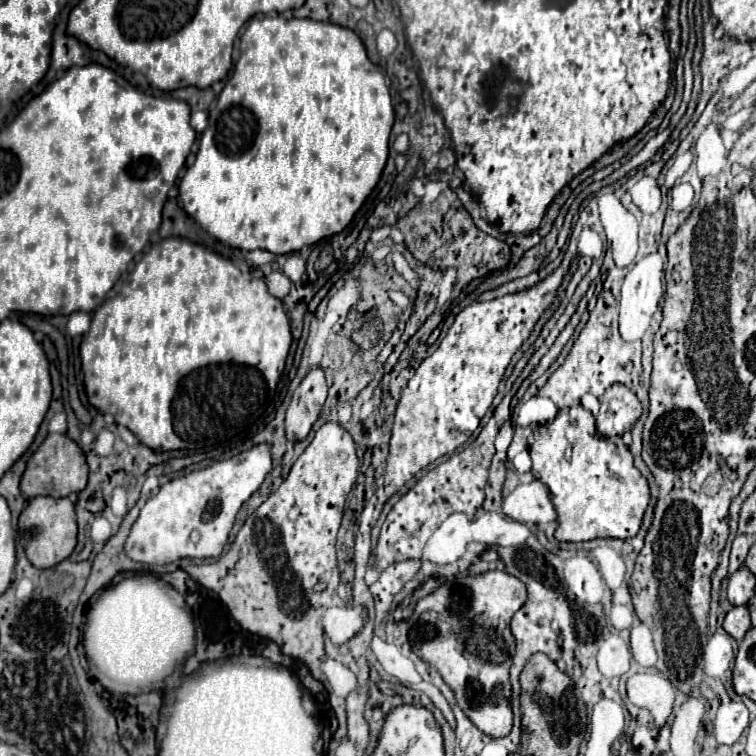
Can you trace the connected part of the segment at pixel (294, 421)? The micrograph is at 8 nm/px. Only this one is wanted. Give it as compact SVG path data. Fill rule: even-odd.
M320 368L310 370L310 374L302 380L298 390L294 392L294 398L286 412L288 442L294 444L300 440L306 440L314 422L318 420L318 414L326 400L326 392L328 392L328 386L326 386L324 372Z

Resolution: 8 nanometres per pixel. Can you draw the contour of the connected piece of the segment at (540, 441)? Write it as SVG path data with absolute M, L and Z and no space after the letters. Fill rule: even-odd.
M582 406L576 408L564 408L560 414L534 430L534 444L530 446L532 456L532 472L538 480L542 480L550 494L552 502L558 514L558 528L556 528L556 540L562 542L586 542L594 538L634 538L642 526L642 516L648 508L650 490L646 478L638 472L638 468L632 462L630 450L624 446L622 438L616 436L614 442L600 436L596 432L594 416L584 410Z

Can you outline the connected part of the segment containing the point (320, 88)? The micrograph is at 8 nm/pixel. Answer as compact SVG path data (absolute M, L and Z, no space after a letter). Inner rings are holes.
M282 16L252 18L246 32L242 34L240 50L242 56L236 62L232 78L218 96L216 108L210 108L208 114L210 124L200 138L196 162L186 170L178 186L182 206L210 236L218 238L220 242L226 242L232 248L240 248L240 250L262 248L278 256L298 252L304 246L312 246L328 236L340 234L352 222L354 214L366 202L366 198L370 196L370 192L374 190L374 186L382 176L388 158L388 138L394 124L394 106L384 76L386 72L368 58L362 40L352 30L328 22L316 22L310 18L290 18L290 20L284 20Z

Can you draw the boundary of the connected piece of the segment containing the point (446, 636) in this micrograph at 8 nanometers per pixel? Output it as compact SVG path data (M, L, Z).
M492 570L480 576L458 576L442 584L436 592L422 598L414 610L414 624L410 628L412 652L418 654L424 662L438 668L444 682L454 690L458 706L472 720L476 728L484 734L502 738L512 730L512 684L510 684L510 666L514 656L514 636L510 632L510 620L528 598L526 586L512 574Z

